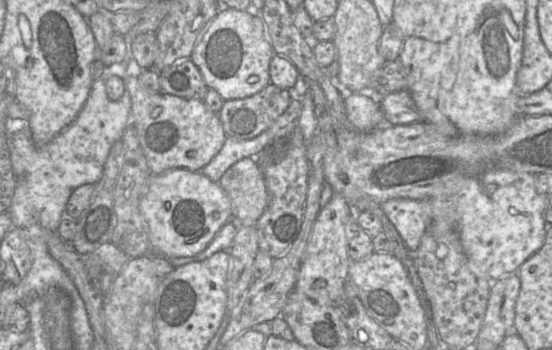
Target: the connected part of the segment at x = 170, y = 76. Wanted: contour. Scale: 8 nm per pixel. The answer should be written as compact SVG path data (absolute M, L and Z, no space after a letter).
M190 58L163 69L158 76L161 92L165 94L204 100L209 90L200 70Z

